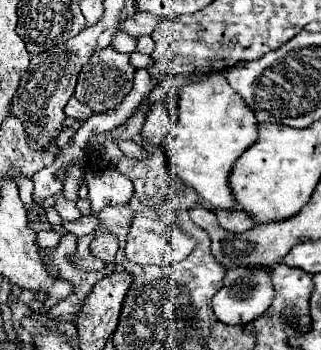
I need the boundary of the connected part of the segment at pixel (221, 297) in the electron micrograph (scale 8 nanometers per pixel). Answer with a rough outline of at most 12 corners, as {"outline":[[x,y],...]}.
{"outline":[[229,268],[213,310],[249,324],[275,298],[269,268]]}

